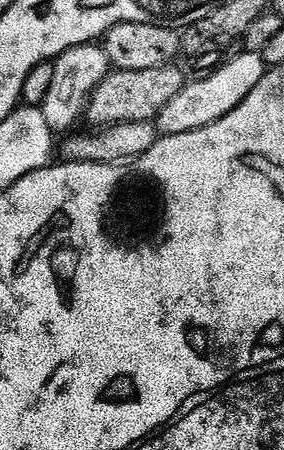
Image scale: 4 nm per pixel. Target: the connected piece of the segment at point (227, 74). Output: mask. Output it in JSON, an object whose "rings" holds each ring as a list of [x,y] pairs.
{"rings":[[[244,50],[238,52],[238,56],[234,60],[226,59],[220,67],[214,68],[200,79],[188,81],[185,88],[179,90],[179,94],[175,94],[175,98],[171,98],[171,102],[167,102],[167,106],[163,106],[163,110],[159,110],[155,123],[161,136],[187,134],[195,130],[203,130],[203,126],[211,126],[211,122],[219,122],[219,118],[231,114],[231,110],[235,110],[235,106],[239,106],[243,102],[243,98],[247,98],[247,94],[251,94],[251,90],[255,90],[255,86],[259,86],[259,82],[265,77],[267,71],[267,65],[261,57],[261,53]]]}

